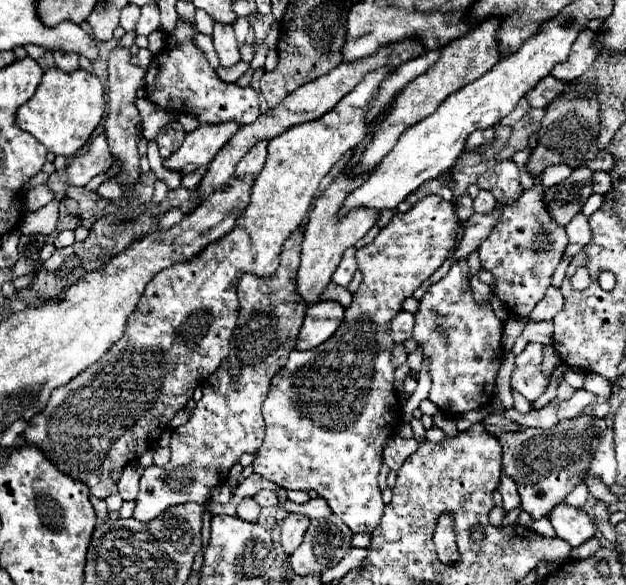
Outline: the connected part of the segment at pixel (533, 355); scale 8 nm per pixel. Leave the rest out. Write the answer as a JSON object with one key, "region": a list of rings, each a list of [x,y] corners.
{"region":[[[529,343],[525,351],[515,357],[511,389],[521,393],[529,401],[535,401],[549,385],[547,377],[543,377],[541,373],[541,351],[541,343]]]}

